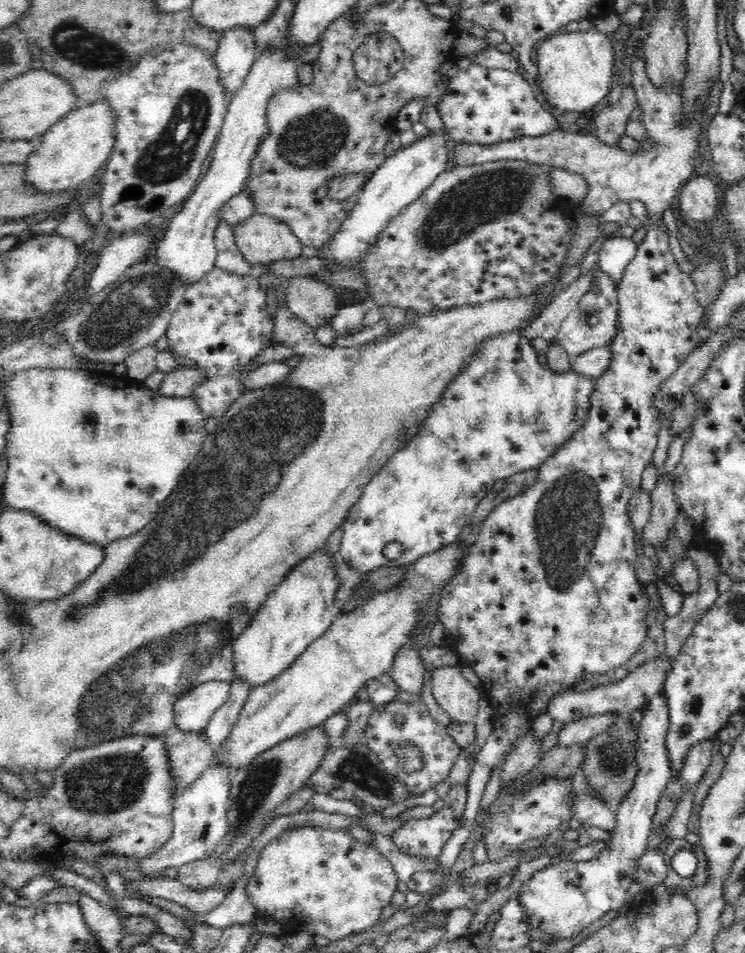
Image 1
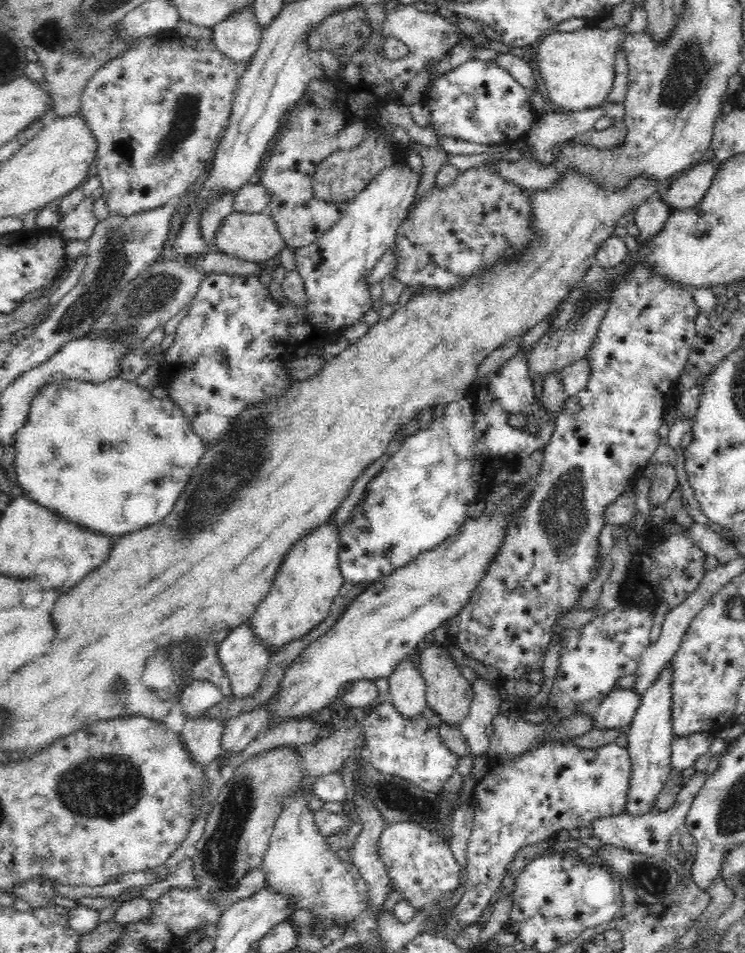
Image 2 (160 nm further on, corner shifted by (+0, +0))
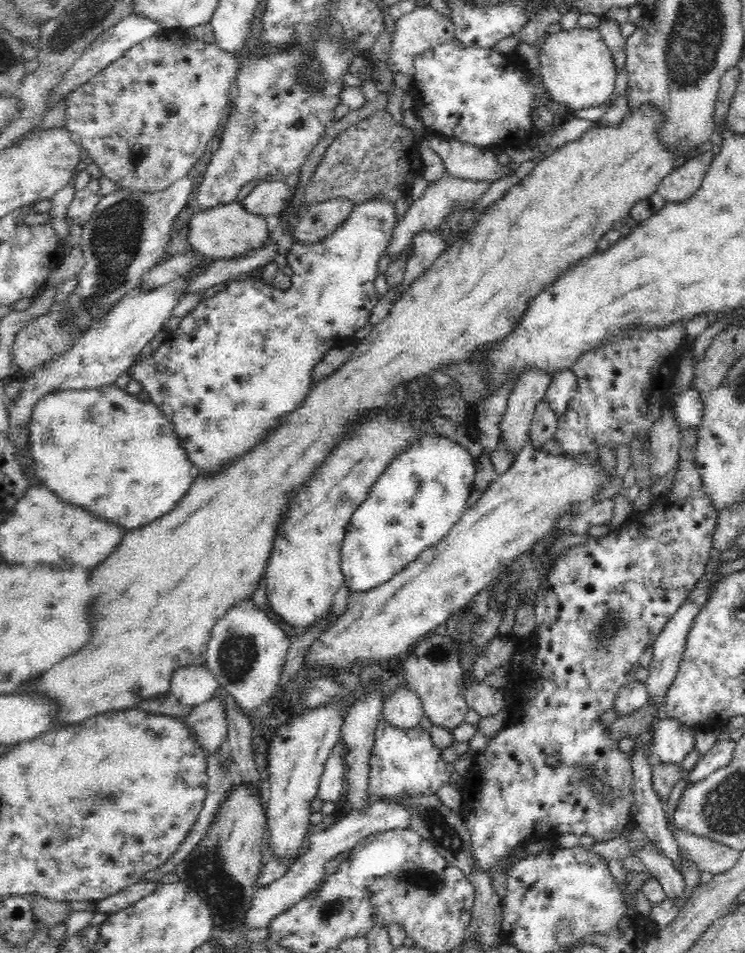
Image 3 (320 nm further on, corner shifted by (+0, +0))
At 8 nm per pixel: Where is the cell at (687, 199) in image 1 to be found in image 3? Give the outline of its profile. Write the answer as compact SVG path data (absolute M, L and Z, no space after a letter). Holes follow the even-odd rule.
M707 151L672 169L661 180L657 193L668 203L682 202L690 198L700 188L712 161L713 153Z

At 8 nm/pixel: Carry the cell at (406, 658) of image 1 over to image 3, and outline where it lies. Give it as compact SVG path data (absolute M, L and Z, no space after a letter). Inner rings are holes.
M403 683L398 685L393 695L386 697L382 716L396 728L414 728L424 718L424 709L420 698Z

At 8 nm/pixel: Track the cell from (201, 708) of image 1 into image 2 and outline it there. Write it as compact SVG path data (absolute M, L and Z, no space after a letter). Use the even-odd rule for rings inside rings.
M193 680L183 687L179 703L186 718L202 717L208 708L223 699L223 692L208 680Z

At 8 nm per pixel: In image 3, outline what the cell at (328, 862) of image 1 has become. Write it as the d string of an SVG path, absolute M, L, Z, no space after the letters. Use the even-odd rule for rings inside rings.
M330 701L316 708L292 715L268 743L268 798L266 811L271 856L298 860L310 826L311 804L319 792L319 783L328 757L337 745L343 727L344 703Z

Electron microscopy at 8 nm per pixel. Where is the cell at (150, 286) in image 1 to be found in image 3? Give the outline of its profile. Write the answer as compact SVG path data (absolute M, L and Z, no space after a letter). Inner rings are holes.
M270 237L259 249L227 259L215 259L202 276L196 276L190 280L191 284L183 290L181 298L186 294L204 293L206 289L234 279L243 272L263 267L266 263L274 261L277 254L278 246Z

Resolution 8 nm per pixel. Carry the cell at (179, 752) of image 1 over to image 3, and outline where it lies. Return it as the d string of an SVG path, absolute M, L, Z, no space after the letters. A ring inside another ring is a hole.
M218 690L210 700L193 706L184 719L198 743L202 745L206 756L221 746L226 746L229 726L224 701L220 699Z

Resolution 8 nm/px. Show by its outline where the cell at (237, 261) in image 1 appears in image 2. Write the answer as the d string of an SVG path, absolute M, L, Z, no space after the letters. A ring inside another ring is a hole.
M232 191L231 193L224 193L223 195L216 195L215 197L212 197L209 200L209 203L203 208L203 211L201 212L201 219L200 219L200 226L201 226L201 233L203 236L203 239L206 241L206 244L209 246L209 249L212 249L212 251L218 251L218 253L223 253L223 252L219 252L219 250L217 250L216 245L213 243L213 238L214 235L216 234L216 231L221 227L221 222L225 220L226 216L228 216L231 212L234 212L234 198L236 198L236 191Z

